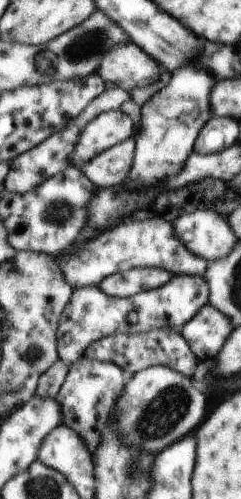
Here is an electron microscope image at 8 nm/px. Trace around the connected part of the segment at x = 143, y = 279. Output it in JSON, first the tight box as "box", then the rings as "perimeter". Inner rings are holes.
{"box":[96,268,171,298],"perimeter":[[[131,268],[108,275],[96,286],[110,296],[126,298],[159,287],[169,281],[170,277],[171,274],[161,268]]]}

